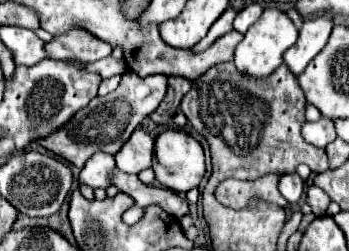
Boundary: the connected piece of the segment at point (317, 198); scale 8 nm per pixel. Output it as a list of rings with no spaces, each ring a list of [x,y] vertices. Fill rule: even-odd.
[[[310,186],[306,196],[308,196],[306,202],[312,206],[312,212],[316,216],[324,216],[326,210],[328,210],[328,204],[330,204],[330,196],[322,188],[318,188],[318,186]]]

